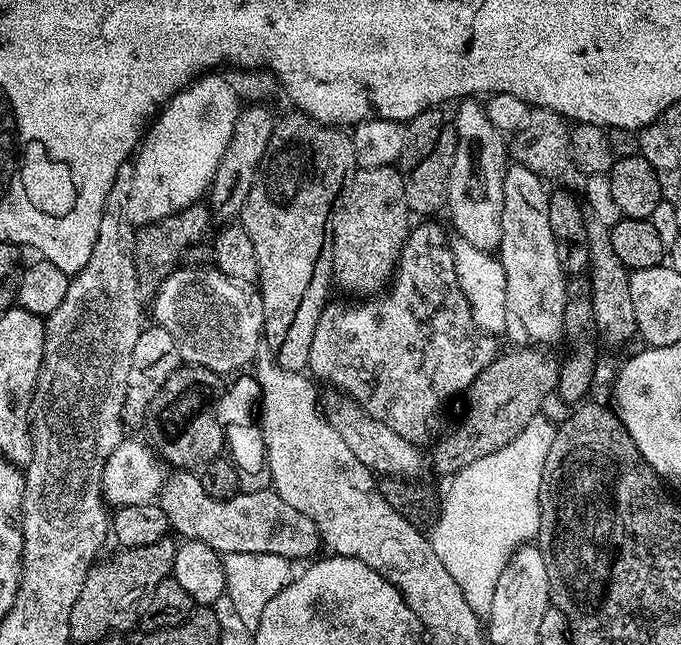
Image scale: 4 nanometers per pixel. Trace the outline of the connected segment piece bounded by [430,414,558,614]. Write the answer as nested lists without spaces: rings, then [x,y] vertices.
[[[541,414],[528,423],[526,430],[518,434],[514,450],[486,454],[486,458],[470,462],[470,466],[455,473],[449,479],[452,481],[444,505],[439,505],[436,529],[430,532],[434,554],[442,558],[442,566],[462,586],[462,594],[466,594],[466,602],[475,612],[488,613],[502,570],[506,570],[516,549],[535,541],[538,534],[542,466],[558,431],[546,416]]]

